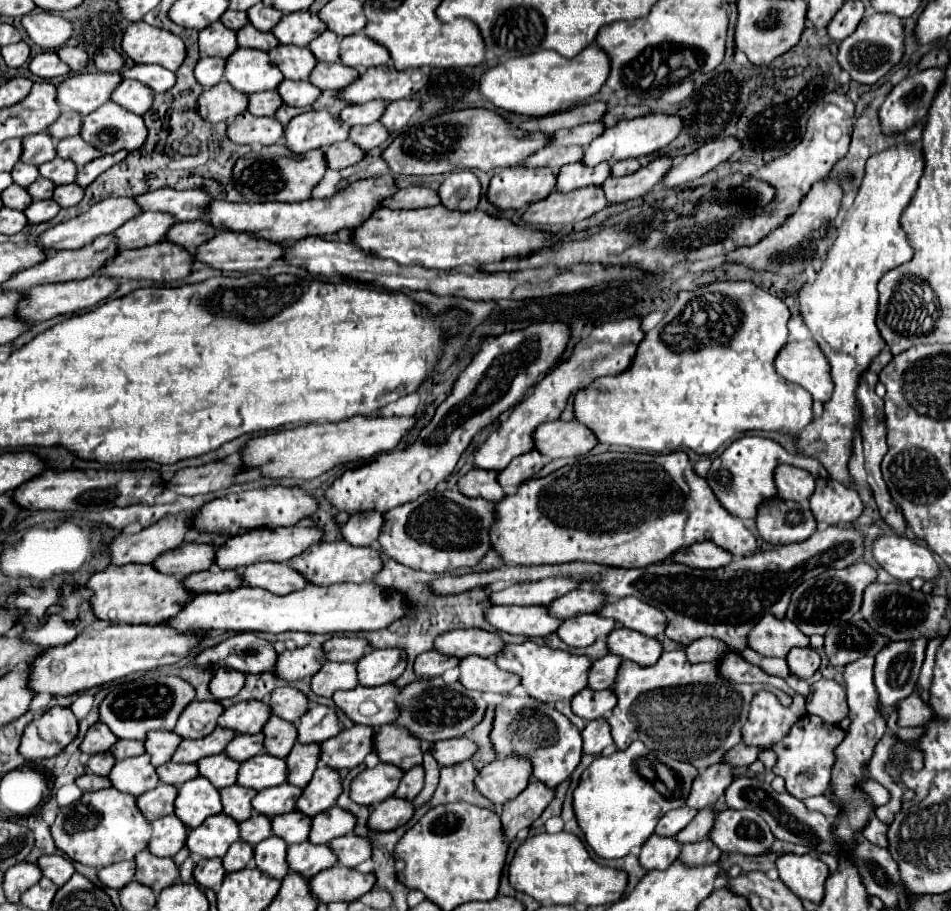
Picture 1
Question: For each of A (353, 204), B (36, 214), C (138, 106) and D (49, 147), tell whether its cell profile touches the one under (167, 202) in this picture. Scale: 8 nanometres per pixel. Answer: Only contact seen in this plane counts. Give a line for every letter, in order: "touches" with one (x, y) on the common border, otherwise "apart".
A: touches (207, 209)
B: apart
C: apart
D: apart

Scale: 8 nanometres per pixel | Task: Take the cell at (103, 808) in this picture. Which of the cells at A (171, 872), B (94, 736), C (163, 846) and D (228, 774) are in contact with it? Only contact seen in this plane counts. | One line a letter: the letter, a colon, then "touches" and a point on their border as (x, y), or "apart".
A: touches (140, 852)
B: apart
C: touches (151, 834)
D: apart

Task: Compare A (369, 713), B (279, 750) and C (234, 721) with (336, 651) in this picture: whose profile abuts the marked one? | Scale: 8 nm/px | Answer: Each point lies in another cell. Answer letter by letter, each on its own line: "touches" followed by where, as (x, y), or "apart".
A: apart
B: apart
C: apart

